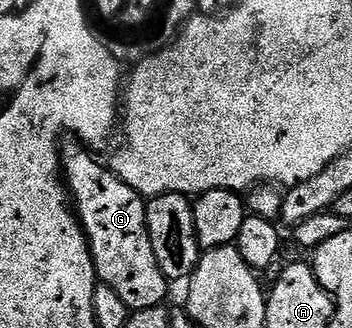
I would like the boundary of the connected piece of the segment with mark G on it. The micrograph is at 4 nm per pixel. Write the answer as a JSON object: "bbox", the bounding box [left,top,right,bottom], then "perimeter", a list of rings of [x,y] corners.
{"bbox":[60,141,171,312],"perimeter":[[[65,141],[60,148],[65,185],[75,214],[89,239],[98,280],[115,289],[130,312],[162,306],[171,283],[159,269],[159,261],[155,261],[155,249],[151,249],[145,212],[146,196],[131,189],[131,185],[124,183],[106,164],[104,167],[93,156],[96,154],[80,142]]]}

